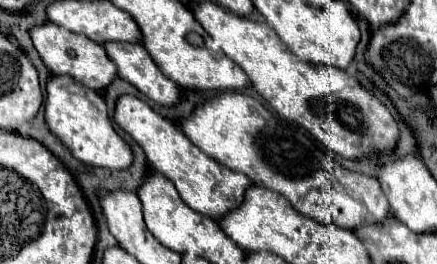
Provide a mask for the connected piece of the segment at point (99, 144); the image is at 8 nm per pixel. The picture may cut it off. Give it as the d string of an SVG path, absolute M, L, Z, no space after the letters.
M51 76L47 82L47 104L45 104L45 122L53 136L57 136L71 154L91 166L101 166L109 170L123 170L131 164L129 144L115 132L103 98L83 84L75 82L71 76Z

